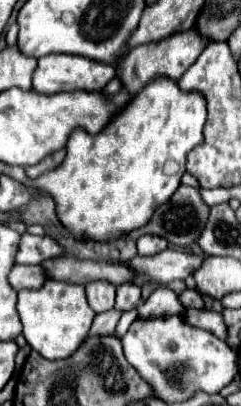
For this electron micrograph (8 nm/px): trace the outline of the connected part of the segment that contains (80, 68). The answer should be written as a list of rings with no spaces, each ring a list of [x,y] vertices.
[[[48,54],[38,60],[34,90],[54,94],[62,90],[102,90],[116,76],[116,68],[72,54]]]

